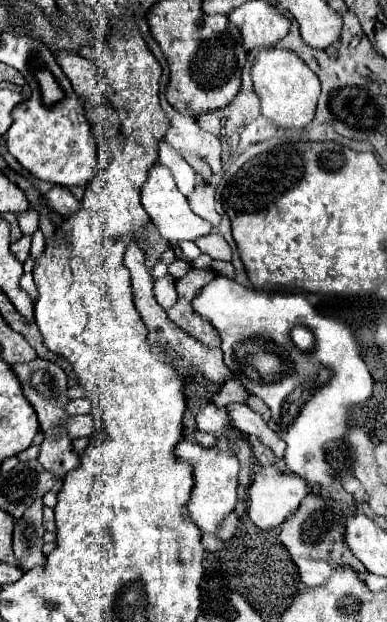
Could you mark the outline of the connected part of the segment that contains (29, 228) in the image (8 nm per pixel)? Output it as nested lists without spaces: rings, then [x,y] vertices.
[[[30,207],[22,213],[16,213],[16,215],[18,215],[18,225],[24,235],[32,235],[38,229],[38,211],[34,207]]]

